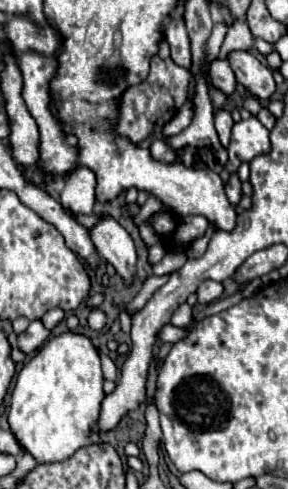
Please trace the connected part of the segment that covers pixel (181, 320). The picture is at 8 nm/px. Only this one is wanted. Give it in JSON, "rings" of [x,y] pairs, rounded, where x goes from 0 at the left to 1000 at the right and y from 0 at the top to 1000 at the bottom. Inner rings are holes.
{"rings":[[[628,622],[594,648],[594,663],[601,667],[649,667],[656,654],[663,654],[663,626],[656,622]]]}

